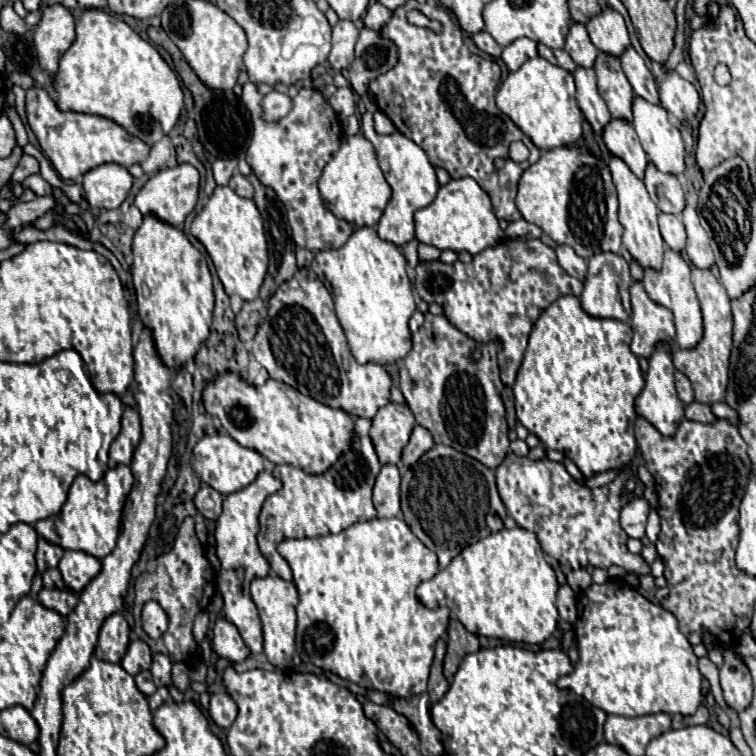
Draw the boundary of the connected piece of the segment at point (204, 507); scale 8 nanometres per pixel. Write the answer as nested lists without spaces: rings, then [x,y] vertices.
[[[202,485],[194,497],[194,503],[206,519],[218,519],[218,515],[222,513],[222,499],[224,497],[216,489]]]

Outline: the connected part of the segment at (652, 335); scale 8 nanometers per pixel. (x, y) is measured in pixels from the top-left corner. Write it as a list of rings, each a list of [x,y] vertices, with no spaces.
[[[632,281],[630,297],[632,297],[630,327],[634,331],[630,349],[638,357],[648,357],[652,355],[652,347],[656,345],[656,339],[674,341],[672,311],[660,303],[654,303],[644,291],[640,281]]]

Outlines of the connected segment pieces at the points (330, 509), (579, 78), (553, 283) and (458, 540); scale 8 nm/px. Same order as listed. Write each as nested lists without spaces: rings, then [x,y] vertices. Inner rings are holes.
[[[356,419],[354,421],[354,437],[352,437],[350,449],[346,453],[342,453],[338,457],[338,461],[328,471],[324,471],[320,475],[308,475],[304,471],[298,471],[292,465],[276,465],[274,467],[272,475],[282,481],[282,489],[278,493],[270,495],[264,501],[264,505],[262,505],[258,547],[260,547],[262,555],[268,559],[270,569],[278,577],[282,577],[284,581],[292,581],[292,571],[290,571],[290,565],[278,555],[278,551],[274,551],[280,541],[284,541],[284,539],[300,539],[300,537],[318,537],[318,535],[324,535],[324,529],[328,529],[328,533],[340,533],[342,529],[350,527],[352,523],[368,521],[368,519],[376,517],[376,509],[372,505],[372,487],[374,487],[376,473],[380,471],[382,465],[378,461],[378,455],[376,455],[376,451],[372,447],[370,437],[368,437],[368,429],[370,429],[370,421],[368,419]]]
[[[576,67],[574,81],[576,81],[578,107],[584,113],[584,117],[590,121],[594,133],[600,135],[600,131],[604,129],[604,123],[608,123],[608,119],[610,119],[610,111],[608,111],[602,95],[596,91],[594,69]]]
[[[506,239],[476,255],[468,265],[462,261],[446,265],[440,259],[420,261],[416,265],[414,287],[426,303],[434,301],[442,305],[448,321],[470,339],[478,343],[498,339],[502,343],[498,365],[500,379],[508,387],[514,385],[528,335],[540,313],[560,295],[578,295],[582,291],[582,283],[560,267],[556,253],[540,239]]]
[[[436,445],[424,453],[410,483],[402,483],[402,513],[412,533],[438,555],[444,569],[466,545],[480,541],[496,529],[502,529],[506,507],[496,491],[494,471],[480,461],[452,447]]]

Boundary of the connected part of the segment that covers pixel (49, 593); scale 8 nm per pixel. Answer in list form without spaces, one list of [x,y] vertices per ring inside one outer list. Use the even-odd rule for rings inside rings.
[[[44,587],[44,589],[38,593],[38,601],[40,601],[44,607],[60,613],[62,617],[66,617],[66,615],[72,611],[72,607],[68,605],[68,597],[70,597],[70,593],[68,593],[68,591],[62,591],[62,589],[46,589],[46,587]]]

